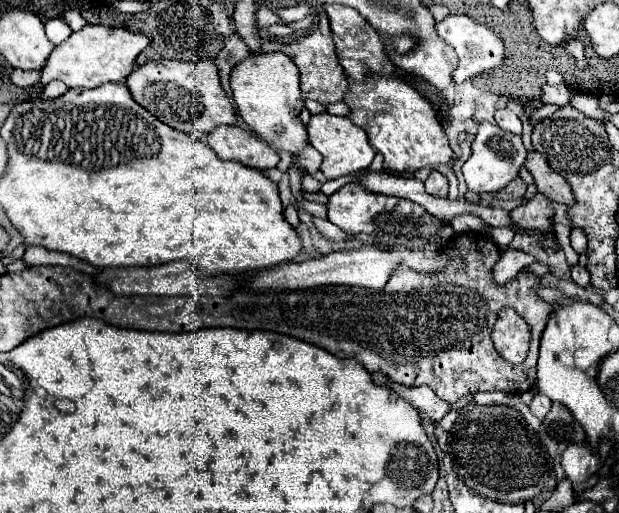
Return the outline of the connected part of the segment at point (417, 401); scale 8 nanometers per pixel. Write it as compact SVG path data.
M378 372L374 374L374 382L388 386L388 388L394 390L398 396L402 396L404 400L408 400L414 408L426 412L434 422L440 422L440 420L452 410L452 406L450 406L448 402L440 400L440 398L432 392L432 388L428 388L428 386L404 388L404 386L400 386L400 384L392 382L388 376L382 376L382 374L378 374Z

